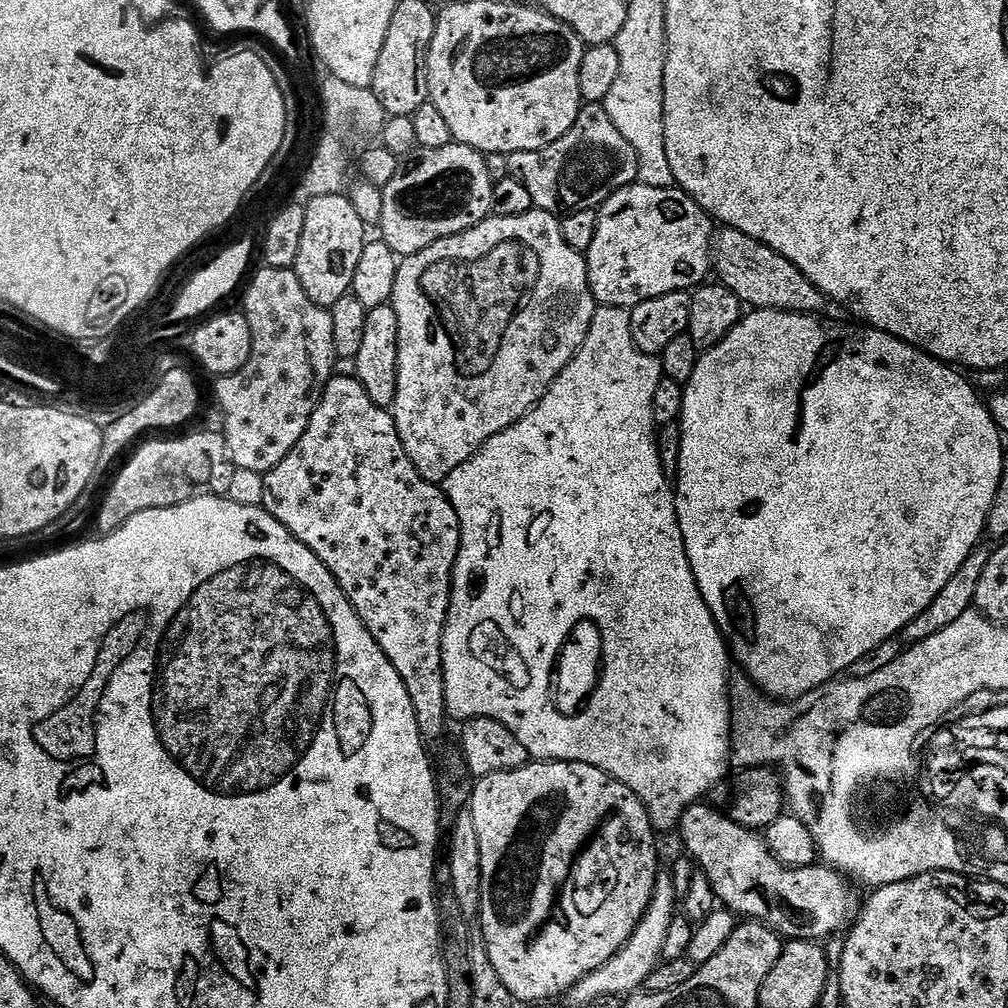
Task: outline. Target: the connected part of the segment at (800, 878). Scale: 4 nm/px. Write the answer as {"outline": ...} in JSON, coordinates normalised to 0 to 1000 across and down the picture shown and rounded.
{"outline":[[[691,796],[685,799],[677,808],[673,826],[679,832],[678,843],[692,858],[693,864],[700,867],[704,879],[710,885],[710,892],[725,906],[746,915],[761,917],[775,930],[782,933],[809,933],[817,935],[828,925],[836,926],[848,914],[850,897],[838,870],[829,862],[820,859],[804,861],[779,861],[773,857],[763,844],[761,837],[747,822],[737,821],[722,813],[717,806],[701,797]]]}

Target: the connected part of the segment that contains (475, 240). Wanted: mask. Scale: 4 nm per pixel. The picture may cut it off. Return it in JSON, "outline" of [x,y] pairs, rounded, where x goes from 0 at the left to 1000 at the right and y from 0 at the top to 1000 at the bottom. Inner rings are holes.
{"outline":[[[529,208],[523,210],[522,212],[514,212],[514,216],[498,216],[497,214],[487,213],[484,215],[484,217],[479,218],[478,221],[472,222],[468,226],[463,226],[460,231],[454,231],[450,232],[448,235],[438,236],[438,239],[431,240],[429,244],[424,244],[423,248],[419,248],[418,251],[411,252],[410,254],[402,253],[400,257],[396,259],[397,267],[395,268],[395,272],[393,273],[393,279],[391,280],[391,292],[389,293],[387,302],[388,305],[393,307],[393,311],[395,312],[395,339],[397,340],[397,354],[395,355],[395,387],[393,388],[393,394],[391,395],[391,399],[389,400],[387,408],[389,410],[389,414],[393,416],[393,426],[395,427],[395,431],[399,435],[399,442],[403,446],[403,450],[407,454],[407,458],[411,458],[411,462],[415,466],[417,473],[421,476],[426,476],[428,480],[436,481],[439,476],[441,476],[442,473],[444,473],[444,471],[447,470],[447,468],[454,466],[454,462],[458,462],[458,458],[462,458],[467,452],[469,452],[470,449],[472,449],[472,447],[474,447],[475,444],[477,444],[482,439],[482,438],[484,438],[486,435],[490,435],[490,431],[494,431],[498,427],[502,427],[508,421],[514,420],[514,418],[517,417],[526,406],[531,405],[532,400],[534,400],[534,398],[537,397],[537,395],[539,395],[542,390],[544,390],[544,384],[546,384],[546,382],[551,379],[551,377],[554,375],[554,371],[558,371],[558,367],[562,367],[562,363],[567,356],[570,355],[571,348],[575,346],[577,339],[581,339],[581,331],[585,327],[585,319],[589,315],[589,312],[591,311],[593,305],[591,297],[588,296],[587,289],[585,288],[585,280],[583,279],[583,260],[580,251],[570,250],[568,246],[562,244],[562,236],[560,235],[558,228],[556,227],[557,219],[555,217],[552,217],[553,215],[549,213],[549,211],[537,210],[535,208]],[[506,234],[508,234],[508,236],[518,236],[518,238],[522,238],[524,242],[528,242],[528,244],[530,244],[530,248],[534,248],[534,252],[538,252],[538,254],[540,254],[540,266],[542,266],[542,268],[540,268],[540,270],[542,270],[542,272],[540,272],[540,278],[544,278],[544,280],[542,280],[544,284],[540,286],[540,284],[538,284],[538,276],[536,276],[536,282],[534,282],[534,288],[532,288],[532,292],[530,292],[528,300],[526,300],[526,302],[522,304],[522,308],[520,308],[518,312],[510,312],[510,317],[508,317],[508,319],[506,319],[506,321],[504,321],[504,323],[500,325],[500,329],[496,331],[496,337],[494,337],[492,349],[490,349],[488,357],[486,357],[486,359],[482,361],[482,367],[480,367],[478,371],[474,371],[474,373],[466,375],[466,377],[460,377],[462,381],[458,381],[458,377],[456,377],[456,375],[452,375],[452,371],[450,371],[450,367],[448,367],[448,363],[450,363],[450,361],[446,361],[446,345],[448,345],[448,349],[450,349],[450,353],[448,353],[448,355],[454,355],[454,353],[452,353],[452,349],[454,349],[454,339],[470,339],[470,335],[468,335],[468,333],[470,333],[470,329],[462,329],[462,323],[464,323],[464,319],[480,319],[480,308],[488,308],[488,300],[490,300],[490,296],[494,296],[494,294],[498,294],[498,292],[500,292],[500,290],[498,290],[498,286],[500,286],[500,282],[504,282],[504,280],[500,280],[500,252],[496,250],[496,248],[498,248],[498,240],[496,240],[496,238],[504,238]],[[431,294],[433,294],[433,296],[448,296],[448,300],[454,300],[454,302],[456,302],[456,306],[458,306],[458,329],[442,329],[442,325],[440,325],[440,321],[437,319],[437,315],[425,315],[425,312],[427,312],[427,310],[425,310],[425,304],[431,304],[431,300],[429,300],[429,296],[431,296]]]}

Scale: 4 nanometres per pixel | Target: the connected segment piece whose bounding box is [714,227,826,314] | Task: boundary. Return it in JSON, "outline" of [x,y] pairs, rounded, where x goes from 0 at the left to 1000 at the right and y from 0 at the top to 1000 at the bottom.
{"outline":[[[715,225],[708,234],[708,270],[713,281],[723,286],[739,303],[750,308],[796,310],[810,312],[819,302],[819,296],[776,252],[764,248],[756,240],[727,226]]]}

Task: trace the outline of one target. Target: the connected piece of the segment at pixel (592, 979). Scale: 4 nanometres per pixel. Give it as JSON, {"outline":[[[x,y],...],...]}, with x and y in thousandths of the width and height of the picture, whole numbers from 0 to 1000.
{"outline":[[[655,867],[651,870],[651,878],[643,896],[639,910],[633,915],[629,927],[605,950],[605,954],[598,956],[593,962],[581,966],[565,981],[565,989],[571,996],[583,996],[586,992],[595,992],[598,988],[622,989],[632,982],[638,981],[642,968],[656,955],[661,935],[661,923],[665,923],[665,915],[673,907],[673,890],[670,885],[666,868]]]}

